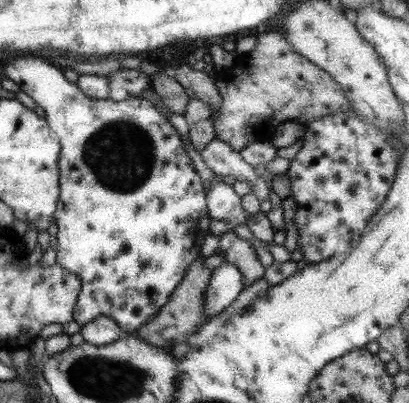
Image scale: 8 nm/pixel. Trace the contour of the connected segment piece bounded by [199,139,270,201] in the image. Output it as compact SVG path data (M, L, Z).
M212 140L202 151L199 152L206 166L216 175L234 176L238 181L246 181L252 187L252 193L261 201L269 199L270 186L266 182L265 176L256 174L250 163L235 152L228 144L222 140Z

